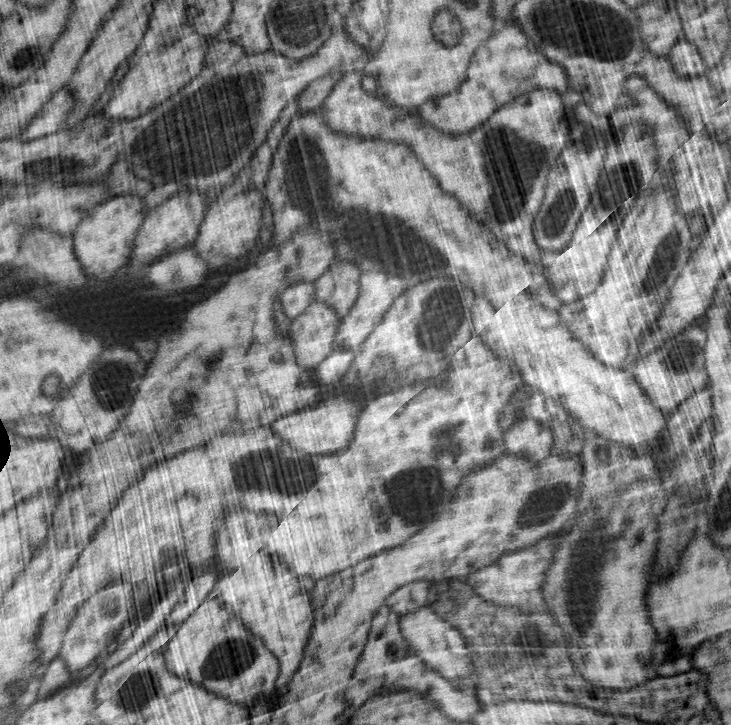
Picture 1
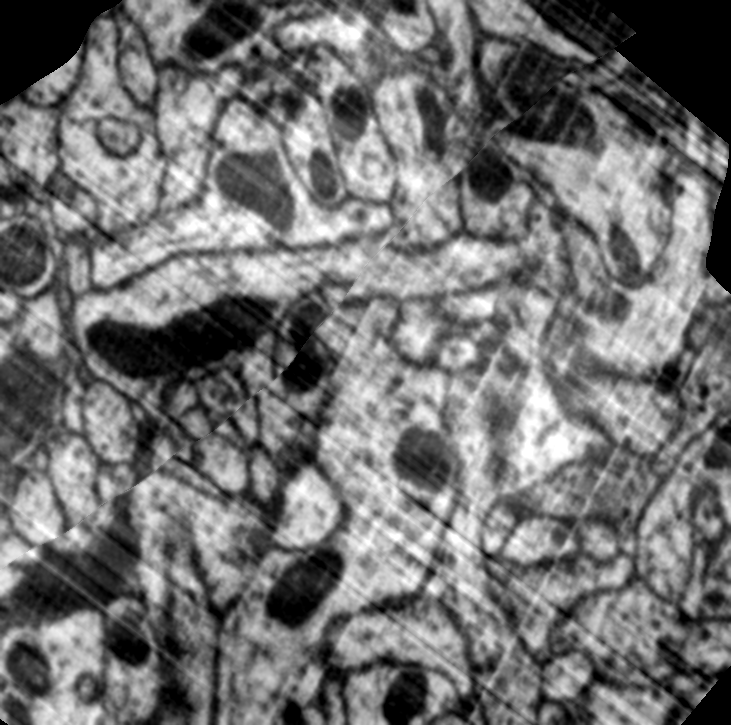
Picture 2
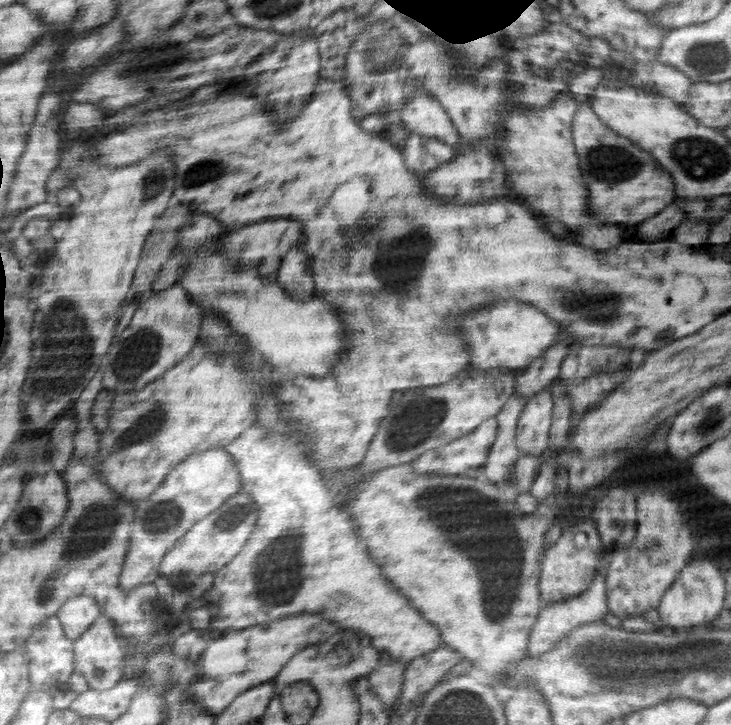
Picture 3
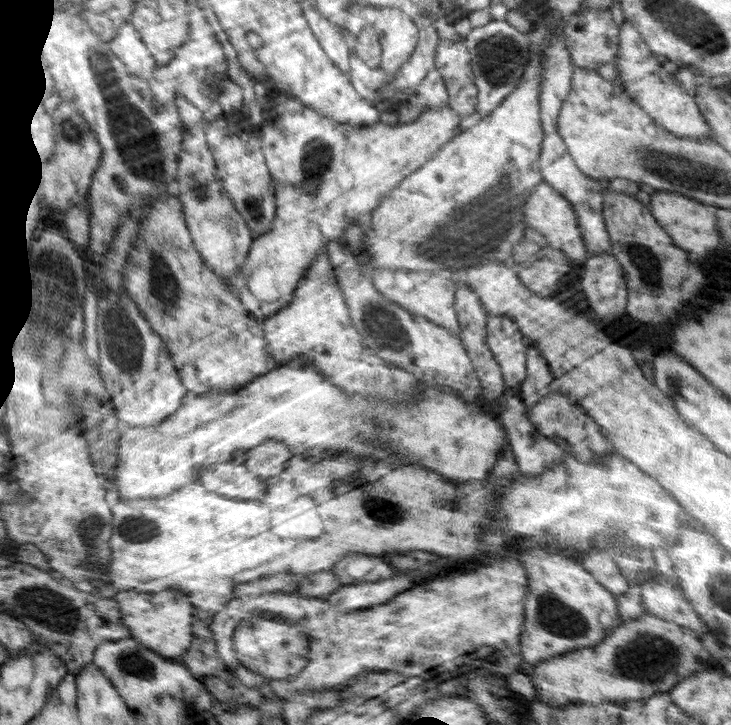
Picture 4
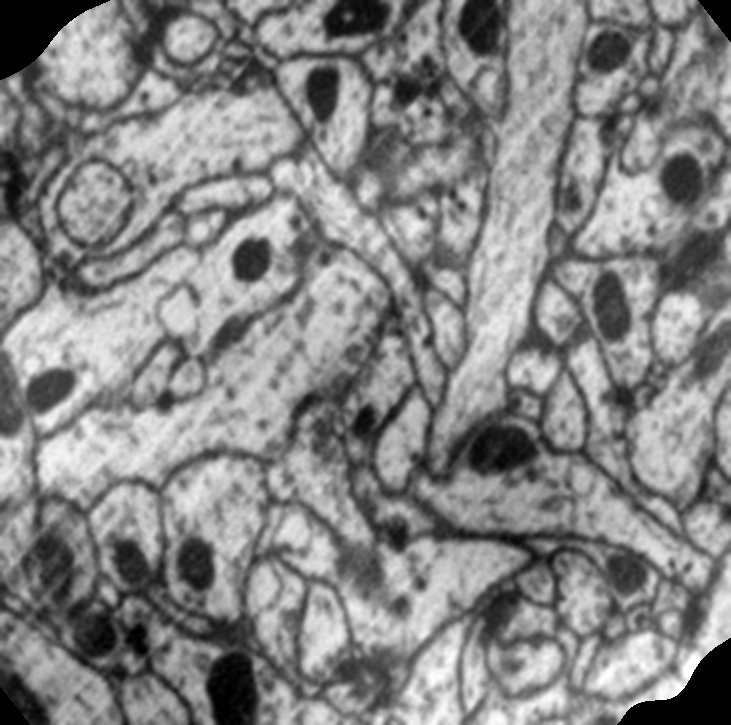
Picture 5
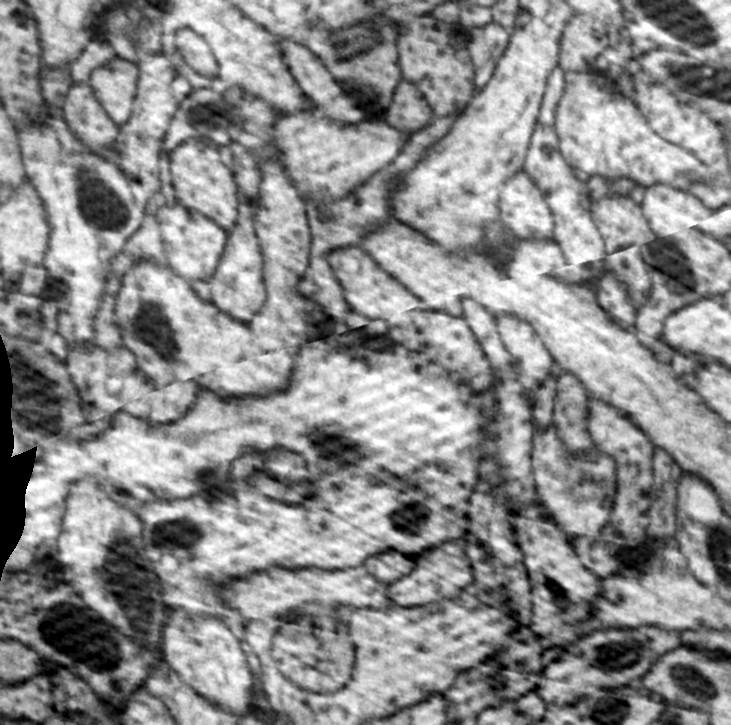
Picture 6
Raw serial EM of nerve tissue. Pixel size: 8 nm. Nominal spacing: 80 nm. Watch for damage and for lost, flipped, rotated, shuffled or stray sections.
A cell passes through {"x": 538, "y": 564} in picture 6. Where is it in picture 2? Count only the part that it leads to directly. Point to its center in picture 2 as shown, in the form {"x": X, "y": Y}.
{"x": 384, "y": 702}

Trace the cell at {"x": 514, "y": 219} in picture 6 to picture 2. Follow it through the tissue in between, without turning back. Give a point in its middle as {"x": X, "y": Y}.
{"x": 106, "y": 415}

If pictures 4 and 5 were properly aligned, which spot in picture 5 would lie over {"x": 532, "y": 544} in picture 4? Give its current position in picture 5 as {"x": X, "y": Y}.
{"x": 348, "y": 160}

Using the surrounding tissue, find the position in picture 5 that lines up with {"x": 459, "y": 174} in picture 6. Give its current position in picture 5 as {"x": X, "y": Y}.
{"x": 531, "y": 492}

